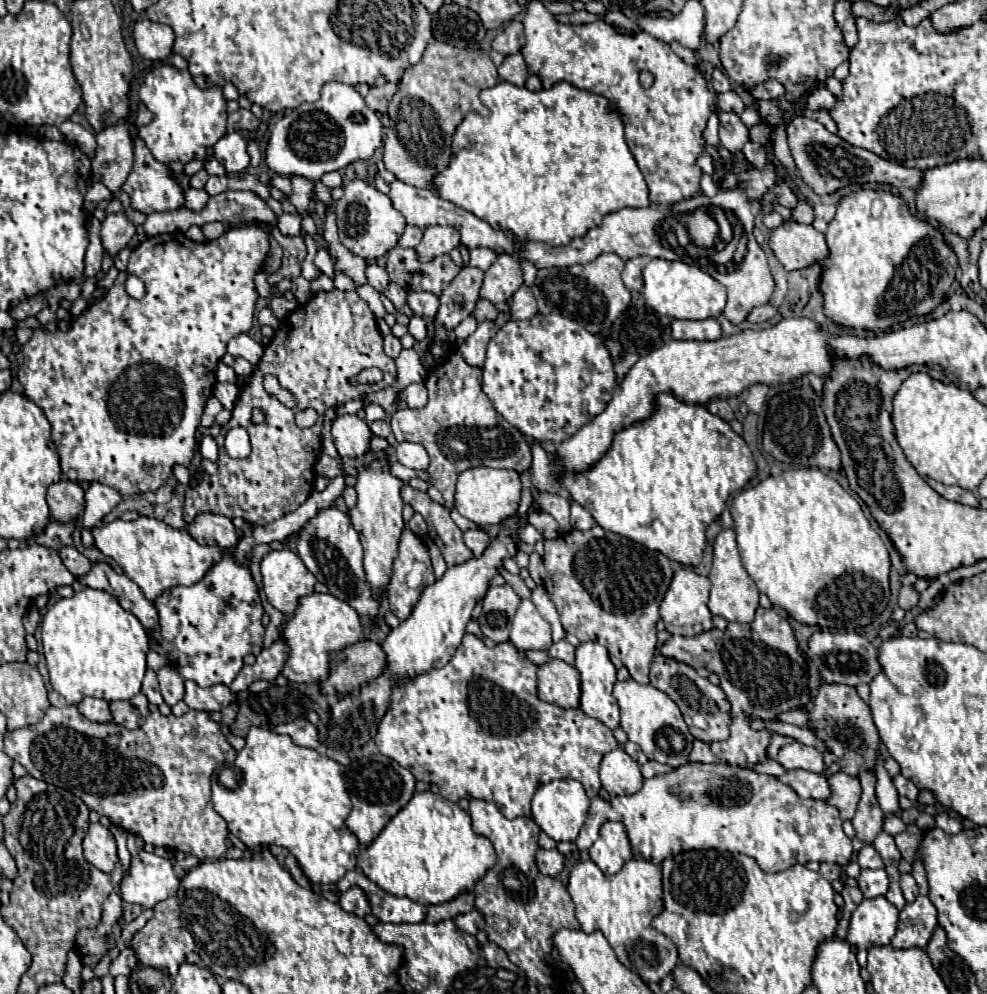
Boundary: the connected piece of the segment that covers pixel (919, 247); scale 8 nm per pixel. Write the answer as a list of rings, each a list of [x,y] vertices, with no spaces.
[[[858,190],[844,196],[838,202],[836,216],[828,224],[826,244],[830,256],[822,262],[824,272],[820,282],[824,312],[834,322],[850,328],[888,330],[892,328],[892,322],[930,314],[944,300],[958,270],[958,258],[946,244],[942,232],[918,220],[902,196],[884,190]]]

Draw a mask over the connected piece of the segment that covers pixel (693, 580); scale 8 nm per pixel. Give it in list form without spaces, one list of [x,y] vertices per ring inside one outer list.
[[[690,568],[676,570],[674,578],[670,582],[670,588],[668,588],[668,592],[666,592],[666,596],[660,604],[660,616],[666,624],[666,630],[670,634],[680,634],[680,636],[686,636],[686,638],[710,630],[714,624],[712,624],[712,614],[706,606],[708,592],[710,592],[708,576],[700,576]]]

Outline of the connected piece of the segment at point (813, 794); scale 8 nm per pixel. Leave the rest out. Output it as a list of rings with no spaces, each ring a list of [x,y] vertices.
[[[788,770],[786,774],[778,776],[778,780],[786,786],[790,786],[800,798],[814,798],[814,800],[826,800],[830,796],[830,788],[824,776],[812,774],[806,770]]]

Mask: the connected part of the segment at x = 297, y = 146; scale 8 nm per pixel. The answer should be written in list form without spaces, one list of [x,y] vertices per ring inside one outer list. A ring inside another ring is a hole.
[[[328,82],[318,102],[300,104],[276,122],[266,148],[266,164],[284,176],[320,180],[322,174],[342,170],[356,160],[368,160],[382,144],[380,118],[364,104],[364,98],[346,84]]]

